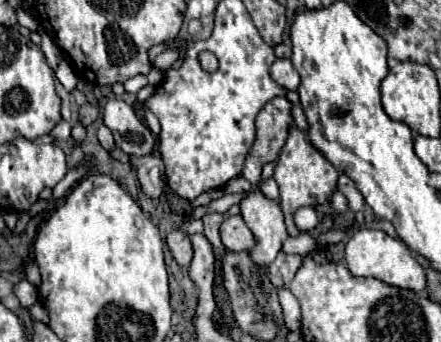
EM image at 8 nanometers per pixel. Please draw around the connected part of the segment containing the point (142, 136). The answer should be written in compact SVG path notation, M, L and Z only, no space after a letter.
M109 100L103 110L105 126L113 132L117 146L129 156L149 156L155 150L155 136L141 124L129 104L123 100Z

